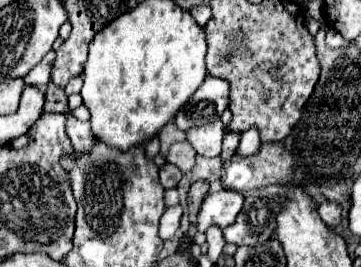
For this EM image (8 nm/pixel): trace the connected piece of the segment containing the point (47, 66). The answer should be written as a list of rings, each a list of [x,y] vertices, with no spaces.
[[[51,50],[43,60],[41,64],[37,64],[23,80],[25,84],[31,84],[31,86],[37,86],[41,90],[47,88],[47,84],[51,82],[51,66],[53,66],[53,60],[55,60],[55,50]]]

